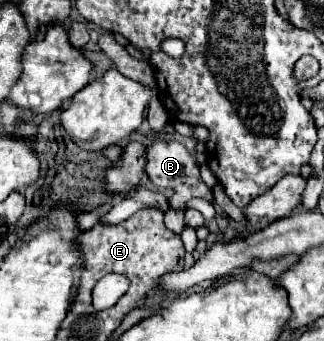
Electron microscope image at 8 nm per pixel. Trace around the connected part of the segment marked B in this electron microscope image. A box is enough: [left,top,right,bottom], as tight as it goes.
[146,139,212,209]

